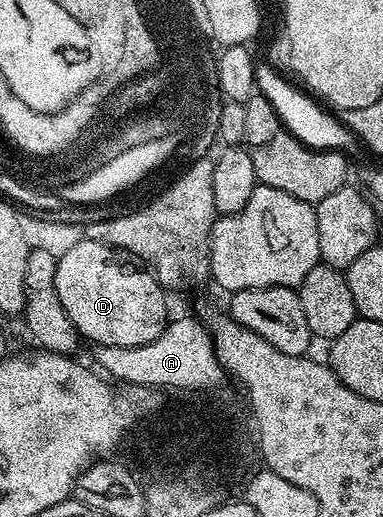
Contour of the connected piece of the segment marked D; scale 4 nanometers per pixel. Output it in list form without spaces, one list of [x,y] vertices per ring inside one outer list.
[[[78,239],[75,245],[68,246],[58,257],[56,295],[60,295],[60,303],[64,303],[64,311],[68,311],[68,319],[72,319],[79,334],[85,340],[87,337],[88,340],[94,341],[95,346],[140,347],[144,343],[152,343],[152,339],[156,339],[168,323],[165,297],[167,294],[163,286],[159,285],[153,273],[137,264],[125,265],[121,259],[123,260],[119,250],[85,239]]]

